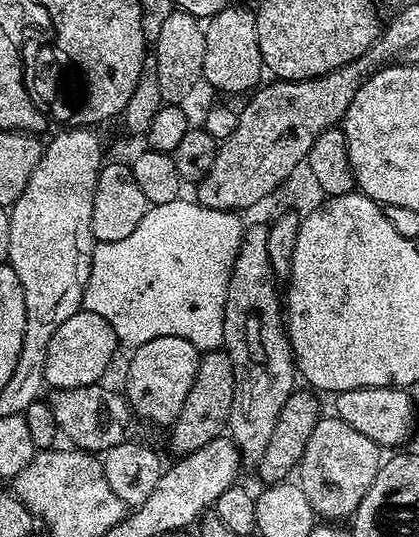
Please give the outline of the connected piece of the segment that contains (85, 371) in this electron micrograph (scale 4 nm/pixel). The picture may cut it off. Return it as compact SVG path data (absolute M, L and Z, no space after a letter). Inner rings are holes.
M82 309L61 327L56 327L56 335L52 335L52 343L48 343L48 359L44 359L46 384L51 390L99 384L114 352L119 352L119 349L118 336L110 324L100 315Z

